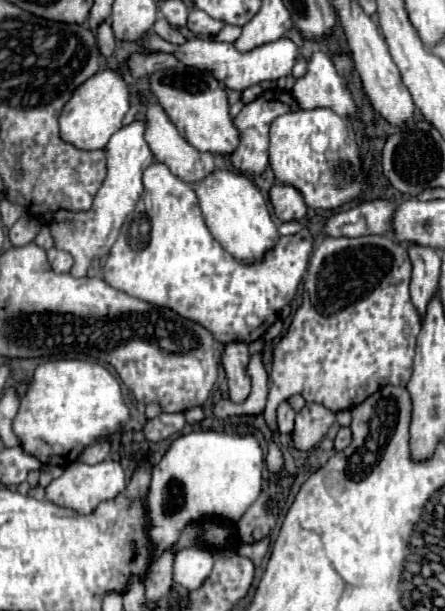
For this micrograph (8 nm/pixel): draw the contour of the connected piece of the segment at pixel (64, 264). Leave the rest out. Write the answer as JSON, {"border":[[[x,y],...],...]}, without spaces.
{"border":[[[56,247],[48,249],[46,251],[46,257],[48,257],[48,263],[50,263],[50,267],[52,267],[54,273],[68,273],[70,267],[72,267],[72,263],[74,263],[72,257],[70,257],[70,253],[60,251]]]}

